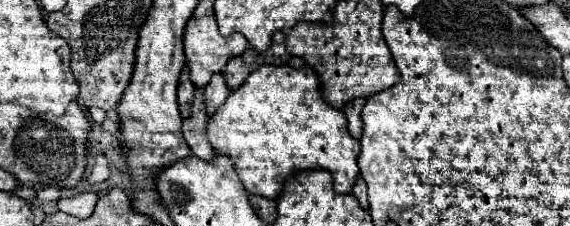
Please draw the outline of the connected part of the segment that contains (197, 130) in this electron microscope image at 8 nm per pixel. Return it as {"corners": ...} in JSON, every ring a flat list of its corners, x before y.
{"corners":[[196,88,194,102,192,102,192,114,190,118,184,120,182,134,198,158,210,160,214,156,214,148,210,148,210,140,206,136,206,124,208,124,208,116,204,108,204,88]]}

